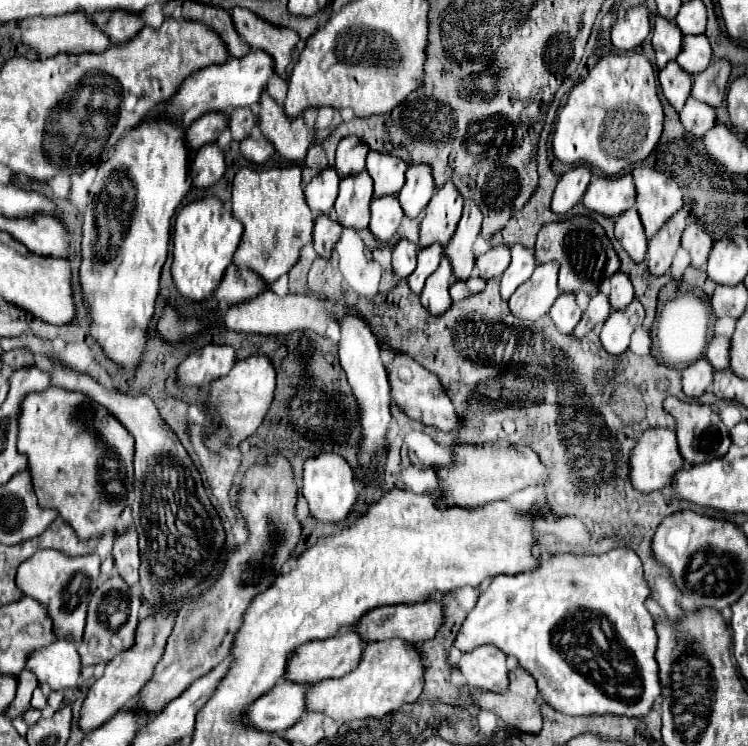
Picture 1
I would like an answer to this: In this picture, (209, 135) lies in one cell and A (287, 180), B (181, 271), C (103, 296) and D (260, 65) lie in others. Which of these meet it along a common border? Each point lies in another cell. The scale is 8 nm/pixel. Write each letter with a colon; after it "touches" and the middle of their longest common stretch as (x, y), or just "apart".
A: apart
B: apart
C: touches (187, 142)
D: touches (206, 113)

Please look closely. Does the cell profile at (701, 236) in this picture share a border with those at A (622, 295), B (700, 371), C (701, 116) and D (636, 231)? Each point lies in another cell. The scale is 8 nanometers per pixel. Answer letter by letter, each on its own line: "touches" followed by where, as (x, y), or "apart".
A: apart
B: apart
C: apart
D: apart

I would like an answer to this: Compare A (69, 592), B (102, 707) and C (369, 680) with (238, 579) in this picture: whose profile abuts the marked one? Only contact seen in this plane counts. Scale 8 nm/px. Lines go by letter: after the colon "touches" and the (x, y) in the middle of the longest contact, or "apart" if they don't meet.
A: apart
B: touches (158, 661)
C: apart

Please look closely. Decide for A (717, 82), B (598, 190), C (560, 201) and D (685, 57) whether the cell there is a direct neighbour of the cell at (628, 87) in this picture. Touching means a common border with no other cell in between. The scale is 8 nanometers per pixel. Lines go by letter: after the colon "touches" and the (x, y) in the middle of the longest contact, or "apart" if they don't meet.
A: apart
B: touches (607, 174)
C: touches (583, 163)
D: apart

